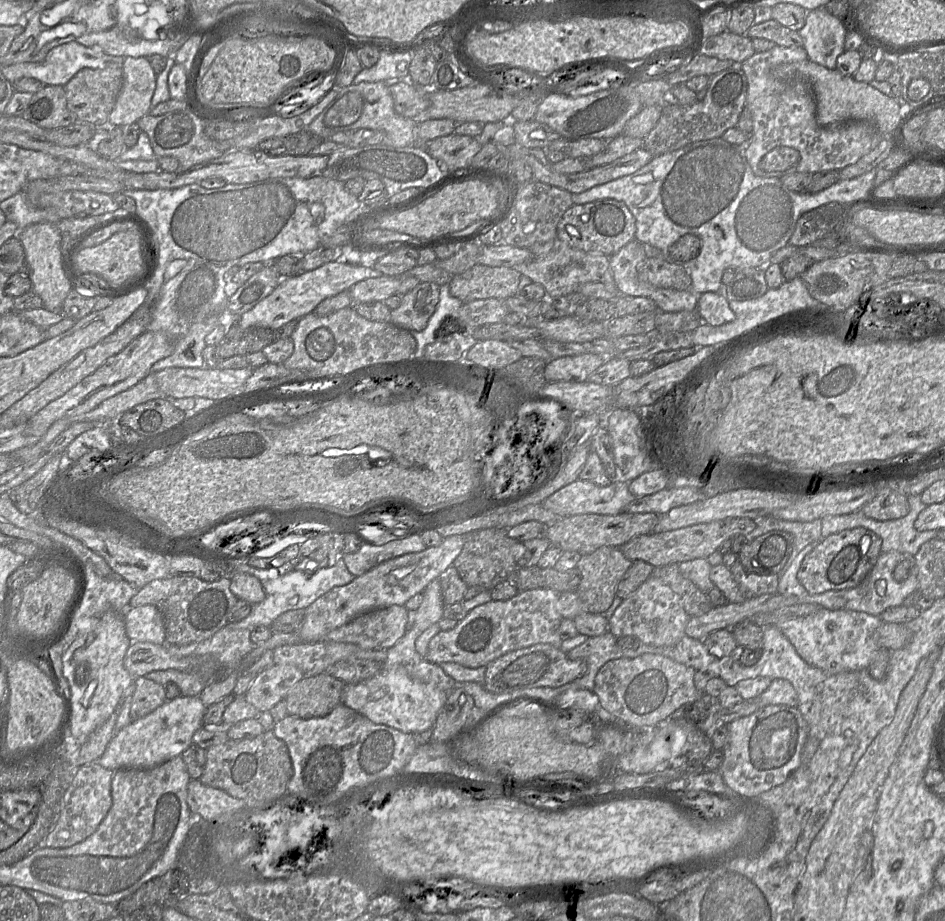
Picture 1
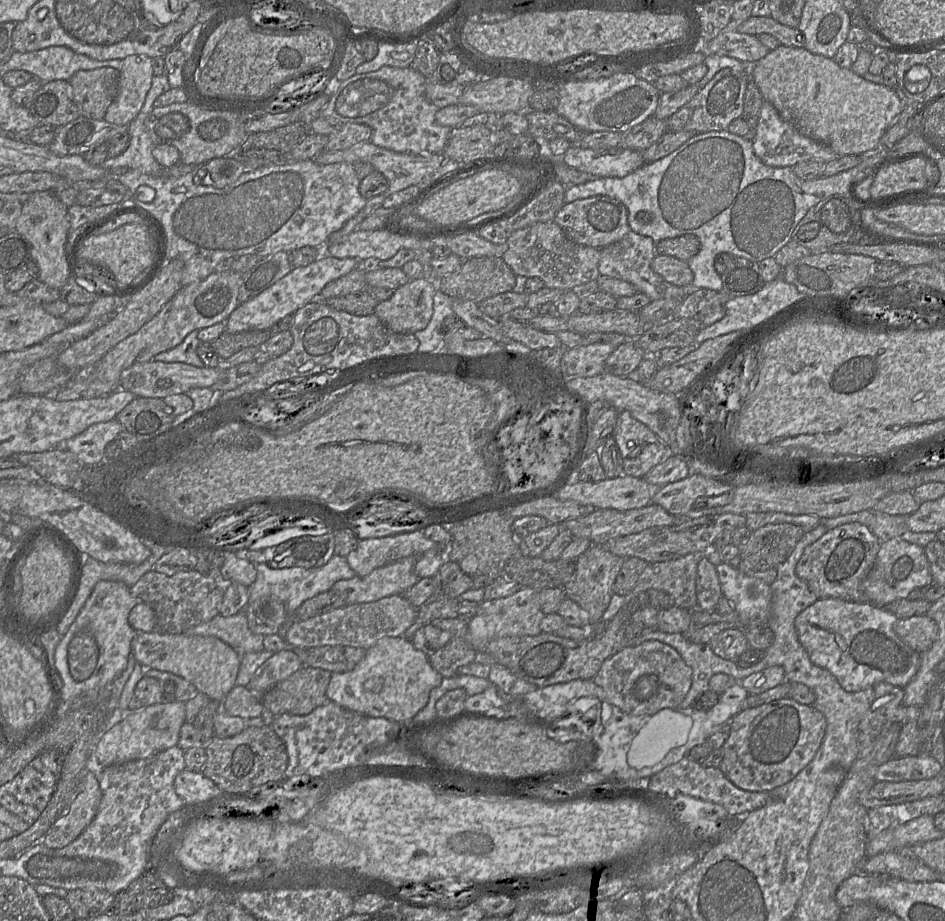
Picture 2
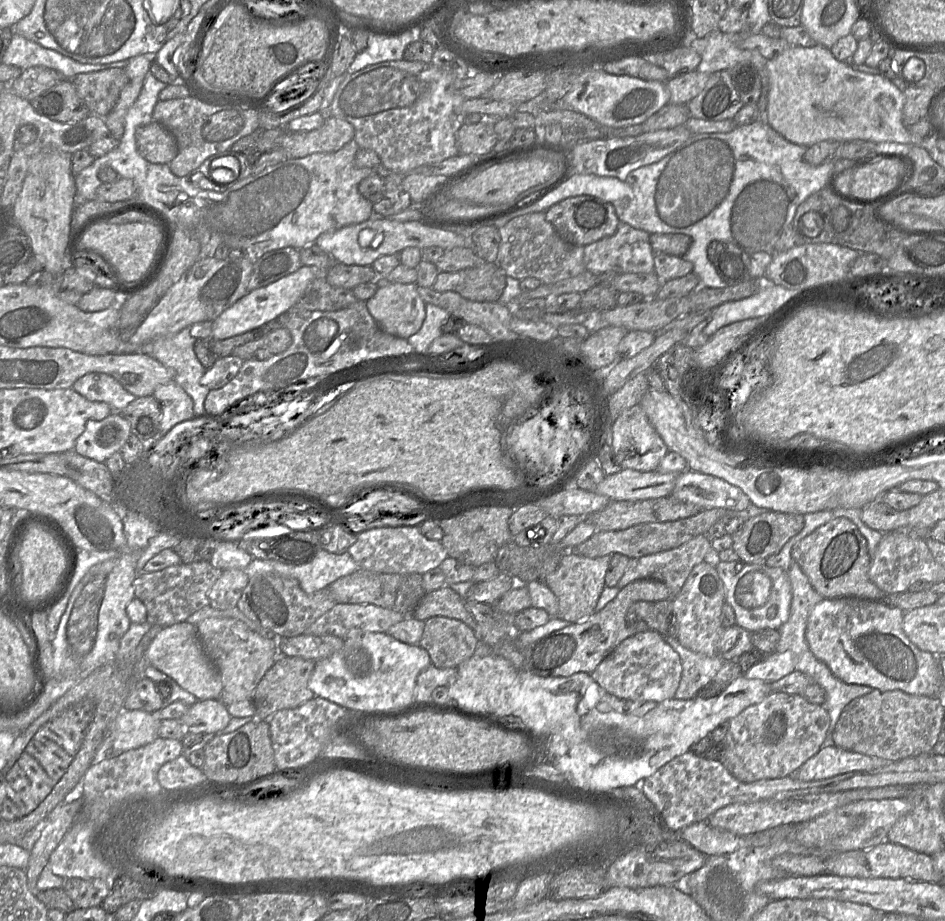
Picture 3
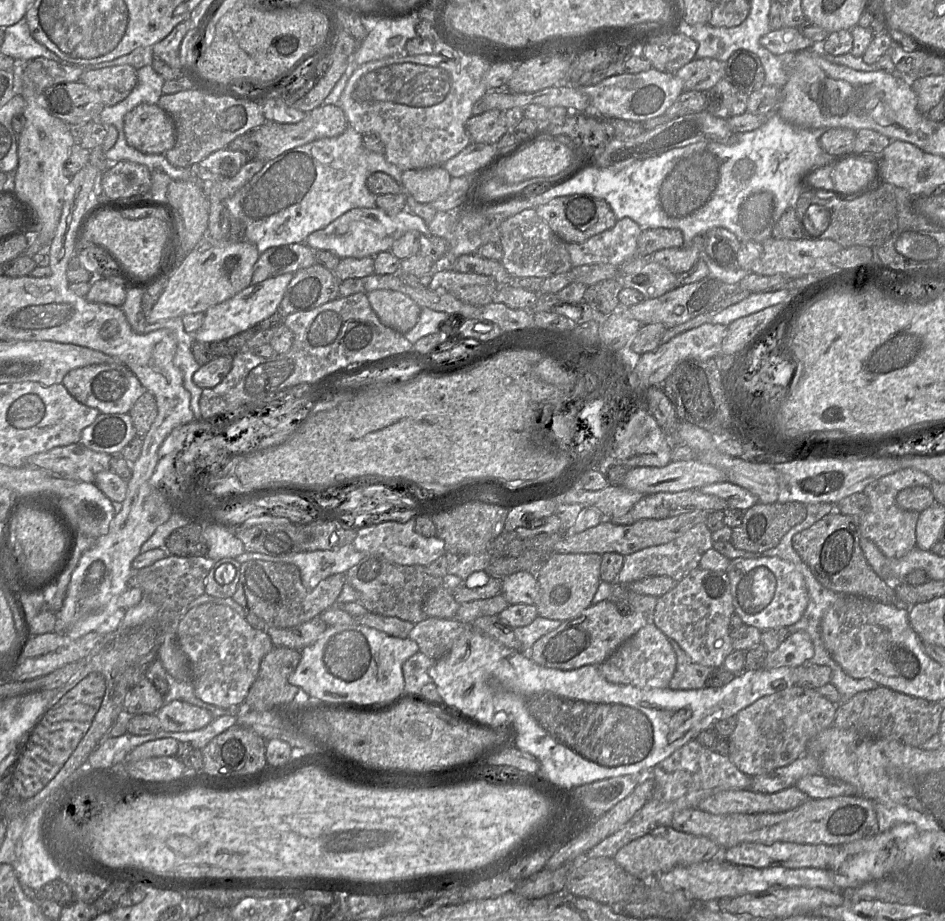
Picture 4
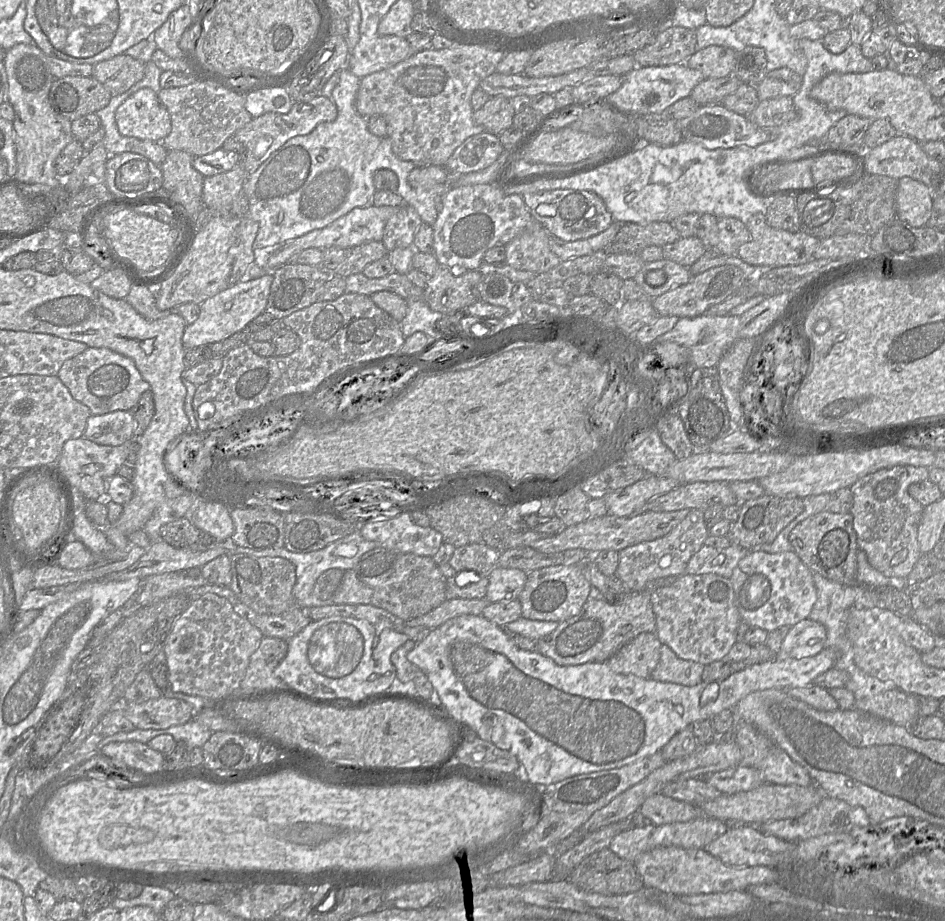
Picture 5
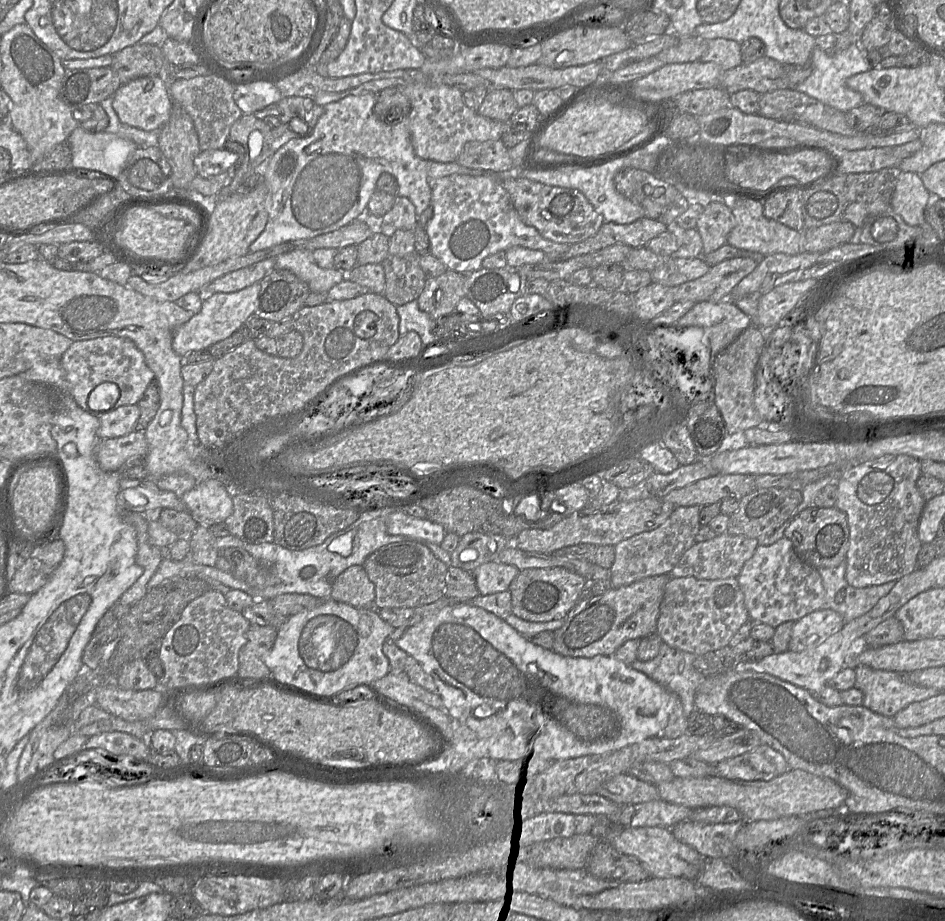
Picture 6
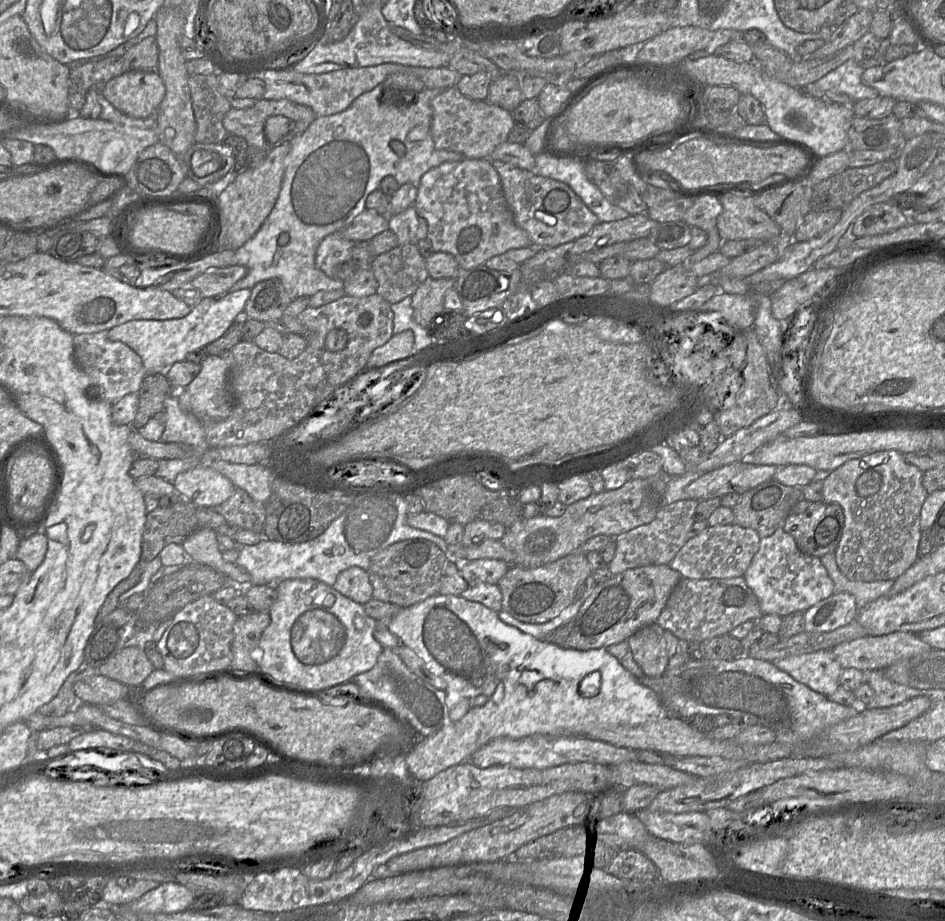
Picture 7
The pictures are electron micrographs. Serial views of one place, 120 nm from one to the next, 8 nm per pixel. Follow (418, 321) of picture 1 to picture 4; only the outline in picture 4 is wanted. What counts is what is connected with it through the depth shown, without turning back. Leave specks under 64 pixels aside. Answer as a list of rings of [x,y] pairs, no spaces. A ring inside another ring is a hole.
[[[375,289],[367,292],[367,297],[380,321],[401,334],[405,334],[418,322],[421,307],[400,291]]]

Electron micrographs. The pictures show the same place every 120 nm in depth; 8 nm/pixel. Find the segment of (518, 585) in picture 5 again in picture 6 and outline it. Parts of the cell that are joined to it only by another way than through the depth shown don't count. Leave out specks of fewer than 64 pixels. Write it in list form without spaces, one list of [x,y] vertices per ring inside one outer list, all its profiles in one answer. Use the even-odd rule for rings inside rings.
[[[490,561],[472,571],[481,595],[494,594],[509,589],[510,583],[520,570],[513,565]]]

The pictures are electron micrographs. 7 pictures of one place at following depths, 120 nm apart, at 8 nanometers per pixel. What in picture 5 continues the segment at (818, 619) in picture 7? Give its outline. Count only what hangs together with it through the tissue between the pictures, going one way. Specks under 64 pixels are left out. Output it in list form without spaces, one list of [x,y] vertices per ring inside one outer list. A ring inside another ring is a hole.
[[[809,618],[792,626],[775,659],[801,659],[815,656],[826,648],[826,628]]]

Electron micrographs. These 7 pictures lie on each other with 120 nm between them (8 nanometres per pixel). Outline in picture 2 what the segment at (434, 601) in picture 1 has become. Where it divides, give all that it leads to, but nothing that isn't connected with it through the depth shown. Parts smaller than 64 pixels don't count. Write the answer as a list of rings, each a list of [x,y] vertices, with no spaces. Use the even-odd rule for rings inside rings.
[[[404,636],[383,637],[366,649],[365,657],[356,667],[347,672],[332,672],[326,690],[329,701],[357,713],[382,717],[409,727],[410,721],[422,710],[432,689],[438,687],[443,677],[429,661]]]

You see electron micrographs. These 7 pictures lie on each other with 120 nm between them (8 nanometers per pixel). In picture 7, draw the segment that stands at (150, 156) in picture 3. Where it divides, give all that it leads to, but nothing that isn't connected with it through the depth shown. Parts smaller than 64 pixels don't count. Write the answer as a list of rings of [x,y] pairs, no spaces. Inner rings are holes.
[[[128,70],[106,82],[102,94],[123,114],[147,118],[156,115],[165,85],[157,71]]]

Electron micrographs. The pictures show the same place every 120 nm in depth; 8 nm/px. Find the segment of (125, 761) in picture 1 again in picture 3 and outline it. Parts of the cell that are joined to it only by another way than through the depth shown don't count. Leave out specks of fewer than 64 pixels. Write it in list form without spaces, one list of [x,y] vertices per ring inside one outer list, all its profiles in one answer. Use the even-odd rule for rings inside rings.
[[[123,710],[111,725],[111,755],[120,755],[158,738],[158,729],[162,720],[154,718],[152,713],[141,710]]]

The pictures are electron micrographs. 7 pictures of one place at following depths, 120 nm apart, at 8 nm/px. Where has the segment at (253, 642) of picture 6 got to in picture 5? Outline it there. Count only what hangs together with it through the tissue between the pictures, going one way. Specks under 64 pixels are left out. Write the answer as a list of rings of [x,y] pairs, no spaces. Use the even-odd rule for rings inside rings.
[[[264,636],[251,655],[246,673],[240,683],[243,694],[258,697],[291,690],[291,687],[274,673],[274,669],[286,657],[287,652],[287,640]]]

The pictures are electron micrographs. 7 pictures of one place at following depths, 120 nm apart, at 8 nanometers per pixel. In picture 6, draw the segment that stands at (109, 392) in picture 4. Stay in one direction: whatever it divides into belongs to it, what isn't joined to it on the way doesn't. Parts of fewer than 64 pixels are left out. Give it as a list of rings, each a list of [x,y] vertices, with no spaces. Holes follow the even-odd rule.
[[[118,336],[74,341],[61,357],[60,364],[66,381],[66,394],[86,411],[90,411],[89,394],[103,382],[115,383],[119,388],[119,399],[113,405],[113,409],[116,409],[124,405],[138,404],[148,385],[155,379],[153,371],[146,364],[144,354],[136,344],[130,339]]]

